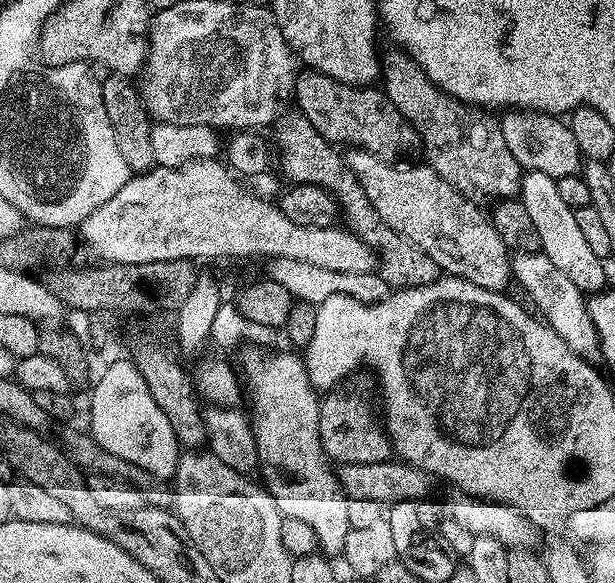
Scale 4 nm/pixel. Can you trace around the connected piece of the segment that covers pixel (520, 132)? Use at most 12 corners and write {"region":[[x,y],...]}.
{"region":[[514,109],[498,119],[524,172],[581,173],[567,121]]}

